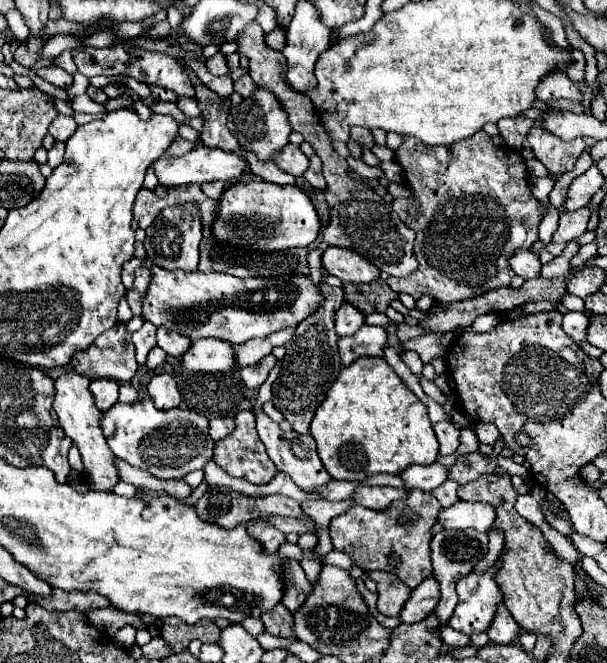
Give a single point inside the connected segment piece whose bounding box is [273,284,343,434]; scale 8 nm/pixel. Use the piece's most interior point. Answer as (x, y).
(311, 364)

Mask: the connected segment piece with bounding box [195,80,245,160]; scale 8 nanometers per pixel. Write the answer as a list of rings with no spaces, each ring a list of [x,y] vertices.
[[[195,80],[195,90],[197,90],[195,100],[199,102],[199,108],[203,110],[201,116],[205,118],[205,126],[203,126],[203,132],[199,136],[203,140],[203,144],[209,148],[219,148],[219,150],[237,154],[239,158],[245,160],[245,152],[241,150],[239,142],[231,136],[231,132],[225,126],[227,112],[221,106],[221,96],[211,92],[199,80]]]

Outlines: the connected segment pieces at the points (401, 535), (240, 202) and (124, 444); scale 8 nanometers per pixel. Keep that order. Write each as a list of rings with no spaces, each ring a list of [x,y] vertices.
[[[411,490],[407,500],[393,504],[385,512],[375,512],[363,506],[351,506],[345,514],[335,516],[329,524],[331,542],[339,552],[345,552],[355,566],[361,570],[389,570],[391,568],[391,552],[401,556],[399,578],[415,588],[431,574],[431,526],[435,524],[437,512],[441,504],[435,500],[431,492]]]
[[[251,180],[231,184],[231,188],[223,192],[217,220],[211,230],[217,240],[229,246],[251,246],[259,252],[273,252],[313,244],[321,230],[321,218],[309,196],[297,186],[277,186],[265,180]]]
[[[139,398],[133,404],[117,402],[103,412],[101,428],[111,452],[135,468],[147,470],[159,480],[183,480],[191,470],[203,468],[213,456],[213,438],[207,432],[207,418],[191,410],[157,410],[151,398]]]

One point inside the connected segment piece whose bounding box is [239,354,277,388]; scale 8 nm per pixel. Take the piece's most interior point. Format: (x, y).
(253, 376)

